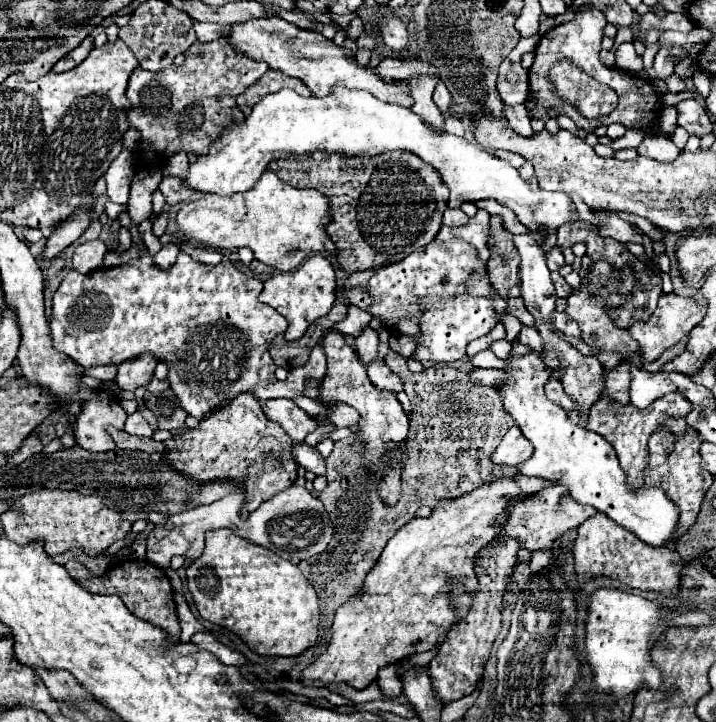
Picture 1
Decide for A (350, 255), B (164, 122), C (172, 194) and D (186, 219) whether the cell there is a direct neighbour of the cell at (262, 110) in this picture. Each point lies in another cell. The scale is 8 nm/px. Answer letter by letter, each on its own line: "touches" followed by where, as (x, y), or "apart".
A: touches (419, 158)
B: touches (219, 135)
C: touches (188, 187)
D: touches (241, 191)

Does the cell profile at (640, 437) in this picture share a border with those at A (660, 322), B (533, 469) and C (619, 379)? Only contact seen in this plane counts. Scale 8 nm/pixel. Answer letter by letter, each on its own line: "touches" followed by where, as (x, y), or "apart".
A: apart
B: touches (617, 457)
C: touches (615, 399)

